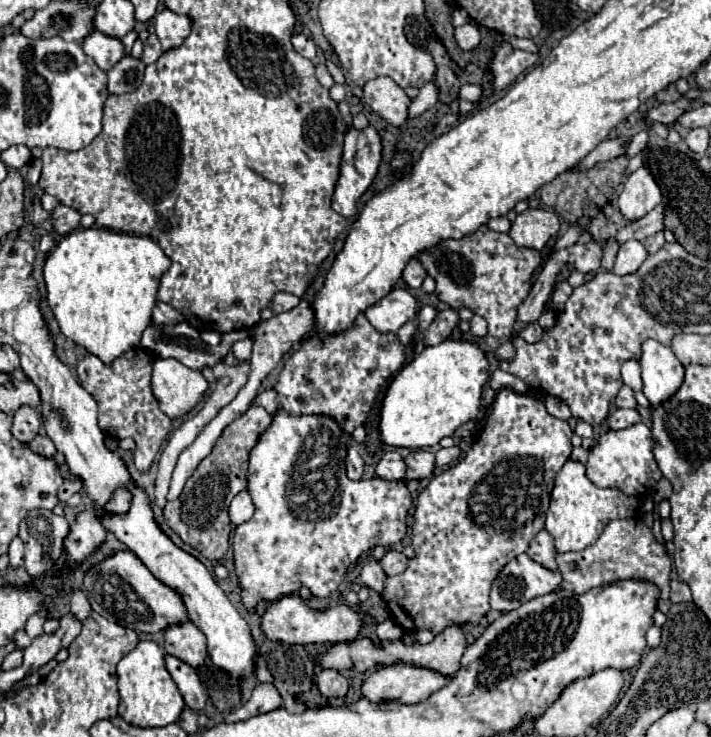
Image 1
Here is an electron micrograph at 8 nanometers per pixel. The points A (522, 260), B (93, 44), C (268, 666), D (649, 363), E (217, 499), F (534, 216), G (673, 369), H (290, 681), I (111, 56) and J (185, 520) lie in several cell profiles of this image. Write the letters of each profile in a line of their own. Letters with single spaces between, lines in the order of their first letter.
A
B I
C H
D G
E J
F

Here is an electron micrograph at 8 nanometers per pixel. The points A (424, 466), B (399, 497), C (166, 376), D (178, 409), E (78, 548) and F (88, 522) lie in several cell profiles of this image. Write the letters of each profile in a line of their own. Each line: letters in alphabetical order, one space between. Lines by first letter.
A
B
C D
E F

